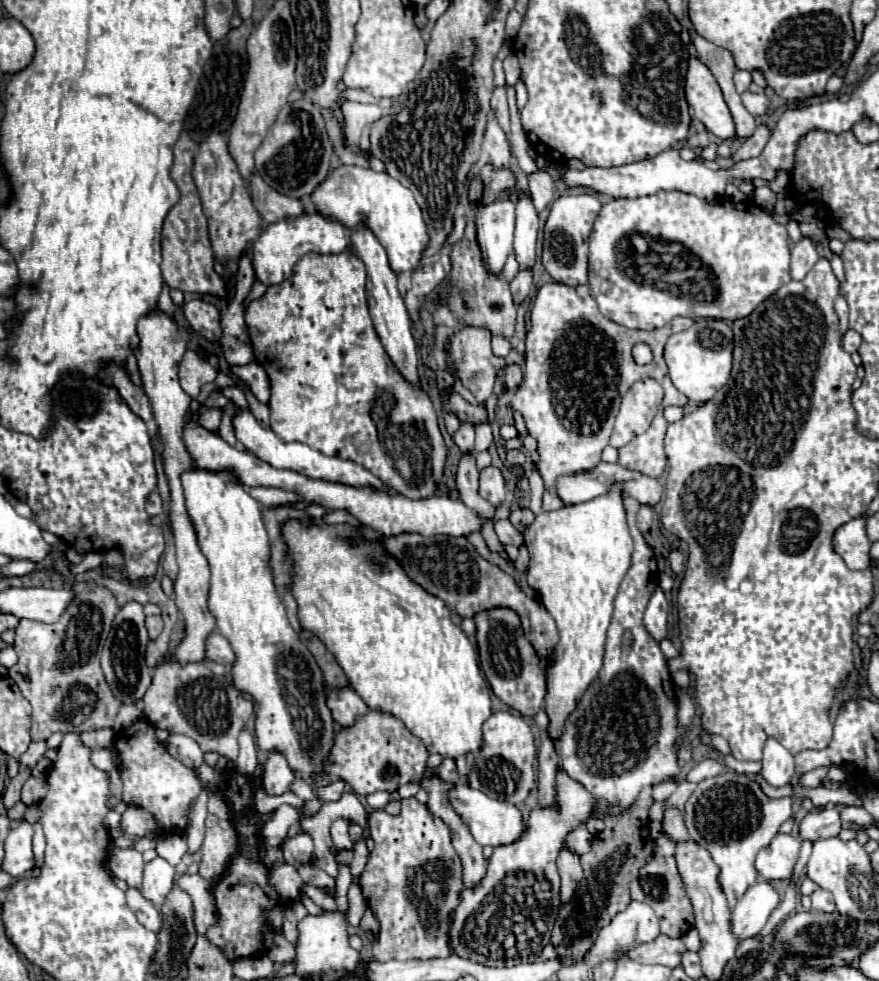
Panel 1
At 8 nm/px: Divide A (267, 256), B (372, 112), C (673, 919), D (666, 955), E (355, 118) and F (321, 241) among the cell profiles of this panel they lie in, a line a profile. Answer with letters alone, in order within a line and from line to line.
A F
B E
C
D

